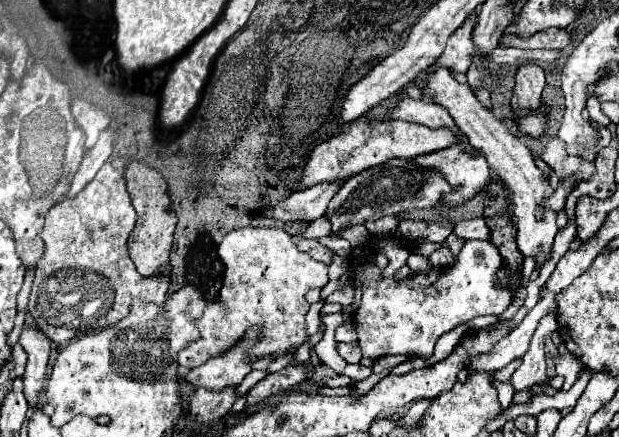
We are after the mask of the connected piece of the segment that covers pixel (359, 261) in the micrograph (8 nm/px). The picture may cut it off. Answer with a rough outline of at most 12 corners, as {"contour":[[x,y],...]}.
{"contour":[[490,240],[444,271],[384,277],[350,249],[364,357],[432,357],[440,335],[512,303]]}

